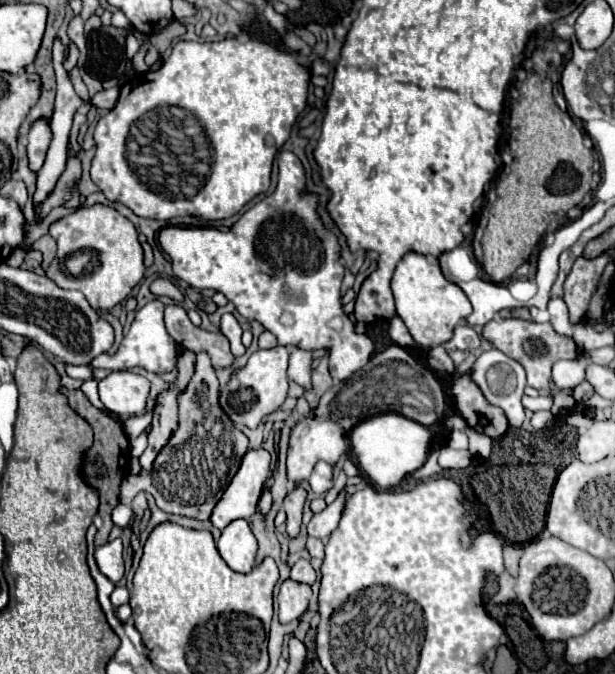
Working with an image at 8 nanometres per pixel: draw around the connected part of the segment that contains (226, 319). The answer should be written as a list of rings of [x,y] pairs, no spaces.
[[[231,313],[221,315],[221,327],[219,327],[219,331],[229,339],[231,353],[233,353],[235,357],[239,357],[239,355],[245,353],[245,347],[243,347],[243,343],[241,343],[241,333],[243,333],[243,331],[241,331],[237,319],[235,319]]]

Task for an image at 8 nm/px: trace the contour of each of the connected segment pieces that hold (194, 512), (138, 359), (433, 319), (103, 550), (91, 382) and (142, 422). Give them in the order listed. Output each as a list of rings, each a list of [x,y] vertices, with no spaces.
[[[205,353],[195,355],[195,373],[179,393],[177,407],[177,429],[153,461],[153,471],[149,475],[151,483],[137,485],[137,491],[151,493],[157,507],[165,513],[207,521],[211,515],[211,505],[215,505],[235,475],[249,441],[221,409],[219,381]]]
[[[151,301],[147,303],[143,309],[137,311],[135,321],[127,333],[127,337],[123,337],[119,349],[109,355],[109,353],[101,353],[95,359],[91,359],[87,363],[89,369],[109,369],[109,371],[123,371],[129,367],[143,367],[151,373],[157,371],[173,371],[175,369],[175,341],[171,339],[171,335],[167,333],[165,325],[163,325],[163,305],[159,301]]]
[[[407,253],[399,263],[391,279],[391,291],[397,305],[397,315],[403,319],[411,337],[421,347],[437,347],[453,337],[455,325],[469,317],[473,307],[463,289],[445,279],[439,261],[435,257],[423,257],[419,253]]]
[[[117,537],[115,541],[109,541],[107,545],[99,547],[95,551],[95,563],[99,567],[99,571],[113,583],[117,583],[123,573],[125,573],[125,567],[123,567],[123,555],[121,555],[121,537]]]
[[[87,379],[87,381],[83,381],[81,391],[87,395],[87,399],[89,399],[95,407],[103,409],[103,405],[101,405],[101,401],[99,401],[99,395],[97,395],[97,381],[95,381],[95,379]]]
[[[148,411],[146,414],[139,417],[129,418],[123,422],[123,428],[129,441],[136,439],[150,424],[152,419],[152,411]]]

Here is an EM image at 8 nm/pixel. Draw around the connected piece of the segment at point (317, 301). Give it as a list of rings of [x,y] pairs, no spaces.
[[[281,151],[277,157],[279,183],[277,189],[263,197],[257,205],[243,213],[243,217],[229,231],[213,227],[163,227],[159,231],[161,249],[171,257],[173,273],[195,289],[221,291],[235,309],[249,321],[259,321],[271,331],[279,345],[295,345],[305,351],[327,349],[329,351],[329,373],[333,379],[347,379],[359,371],[373,355],[373,341],[367,335],[355,333],[351,321],[343,321],[343,327],[331,329],[327,323],[333,317],[343,317],[341,305],[341,279],[343,263],[339,257],[339,243],[335,235],[327,233],[317,217],[315,195],[303,197],[305,171],[301,161],[291,151]]]

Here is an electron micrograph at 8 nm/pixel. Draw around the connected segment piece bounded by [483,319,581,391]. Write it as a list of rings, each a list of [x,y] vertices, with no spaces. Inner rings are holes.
[[[499,319],[489,321],[483,329],[483,335],[489,339],[491,347],[507,353],[515,361],[519,361],[527,371],[527,383],[539,391],[551,391],[551,365],[559,359],[577,359],[581,355],[577,343],[567,337],[555,333],[551,323],[533,323],[525,319]]]

